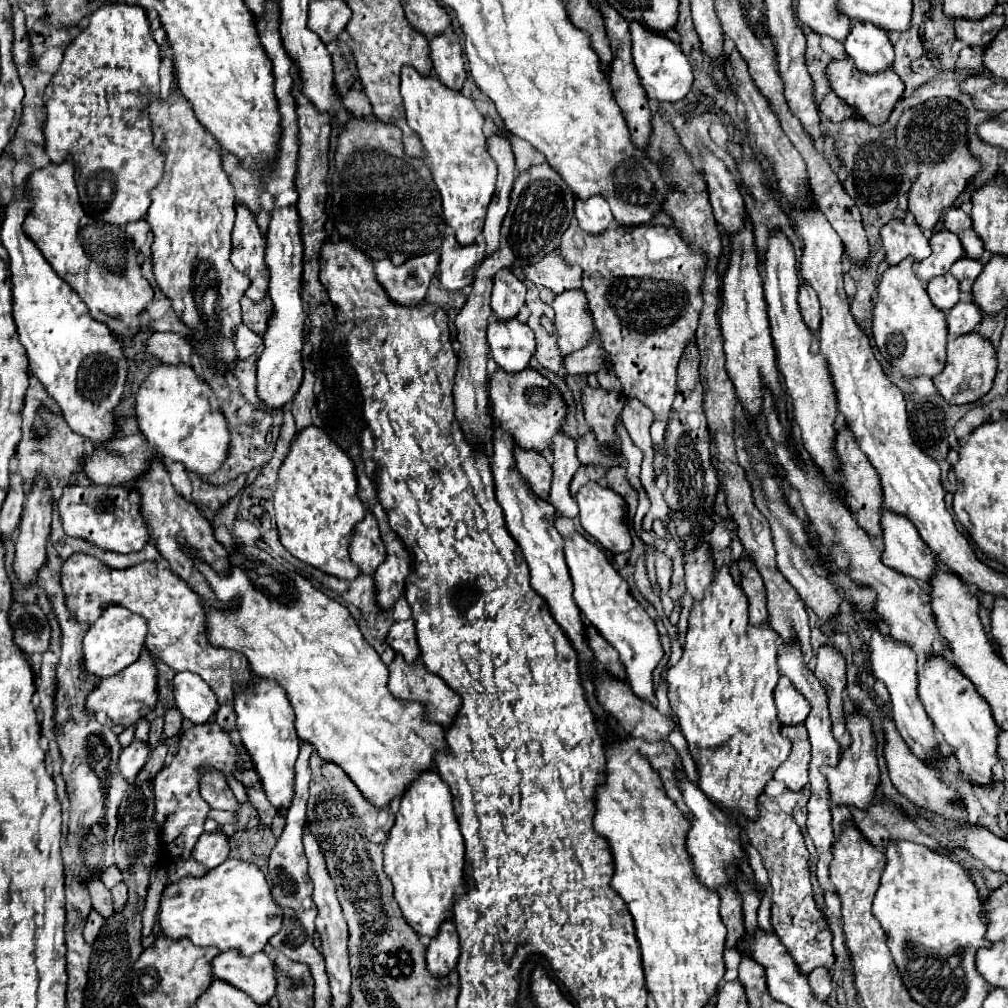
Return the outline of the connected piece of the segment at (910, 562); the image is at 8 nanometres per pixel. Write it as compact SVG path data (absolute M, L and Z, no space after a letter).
M882 505L880 525L884 537L882 563L928 583L934 573L934 557L930 547L920 539L914 523Z

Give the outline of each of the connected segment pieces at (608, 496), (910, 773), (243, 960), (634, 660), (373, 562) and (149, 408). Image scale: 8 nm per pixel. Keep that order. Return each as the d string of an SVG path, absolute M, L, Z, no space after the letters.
M586 483L576 495L576 503L580 507L580 515L578 515L580 523L582 523L584 531L596 543L600 543L612 555L618 555L618 553L624 553L624 551L632 549L632 537L630 537L630 531L628 531L626 521L624 521L626 501L618 493L614 493L608 487L602 487L600 483Z
M882 715L882 733L884 733L884 759L886 759L886 765L888 765L888 773L890 773L890 779L894 783L894 787L906 795L912 803L916 803L918 807L926 809L926 811L934 811L938 817L944 817L944 819L950 819L950 821L966 821L966 811L964 809L954 809L950 805L950 801L956 797L956 793L946 787L934 769L926 767L912 751L910 747L906 745L906 741L898 735L894 723L890 717Z
M236 949L224 951L212 959L212 969L218 979L242 989L258 1005L264 1005L274 997L274 963L264 951L258 951L252 957L246 957Z
M574 533L564 541L564 555L570 569L570 577L574 583L574 601L580 607L584 619L598 629L598 633L618 651L620 663L624 665L626 681L634 695L644 701L654 703L654 679L652 673L664 657L660 633L652 617L640 607L640 603L632 597L628 583L618 575L618 571L610 565L606 555L590 541L586 541L580 533Z
M368 511L366 517L354 527L354 535L350 539L350 557L362 573L370 575L374 575L376 567L386 559L384 543L378 531L378 521L372 515L372 511Z
M172 331L152 333L146 343L146 351L162 363L150 371L136 393L136 421L142 435L162 457L182 463L188 471L198 475L214 473L226 457L230 433L210 387L196 377L190 365L184 365L190 361L190 353L194 351L192 343Z

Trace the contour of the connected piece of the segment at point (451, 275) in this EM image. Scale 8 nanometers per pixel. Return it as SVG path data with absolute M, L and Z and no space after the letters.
M446 237L440 249L438 279L444 289L464 289L474 281L474 271L478 265L476 243L460 245L456 237Z

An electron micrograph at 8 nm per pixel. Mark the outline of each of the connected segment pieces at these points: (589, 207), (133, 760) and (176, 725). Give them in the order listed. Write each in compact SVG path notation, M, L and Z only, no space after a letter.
M592 195L588 199L576 199L574 215L578 217L580 229L590 233L602 233L612 223L612 211L602 195Z
M136 739L126 749L122 749L120 761L118 761L118 769L120 769L122 777L126 781L132 781L138 775L138 771L144 767L148 755L150 755L150 747Z
M166 709L164 713L164 735L176 737L178 731L182 731L182 715L178 709Z

